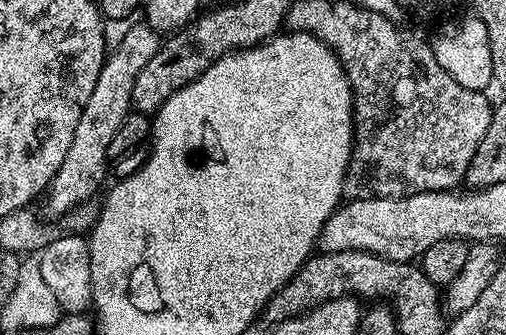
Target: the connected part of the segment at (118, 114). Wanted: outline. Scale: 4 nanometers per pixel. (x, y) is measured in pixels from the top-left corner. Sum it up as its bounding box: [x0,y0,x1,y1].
[45,25,160,215]

